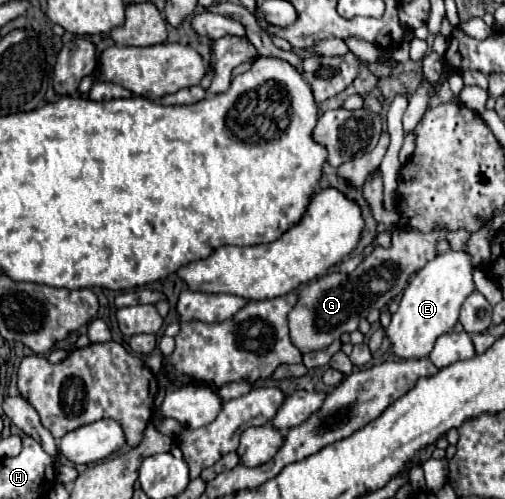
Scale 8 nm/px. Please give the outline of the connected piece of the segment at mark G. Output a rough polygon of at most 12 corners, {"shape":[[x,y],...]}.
{"shape":[[395,229],[351,275],[303,287],[289,313],[301,353],[329,347],[383,309],[467,229]]}

